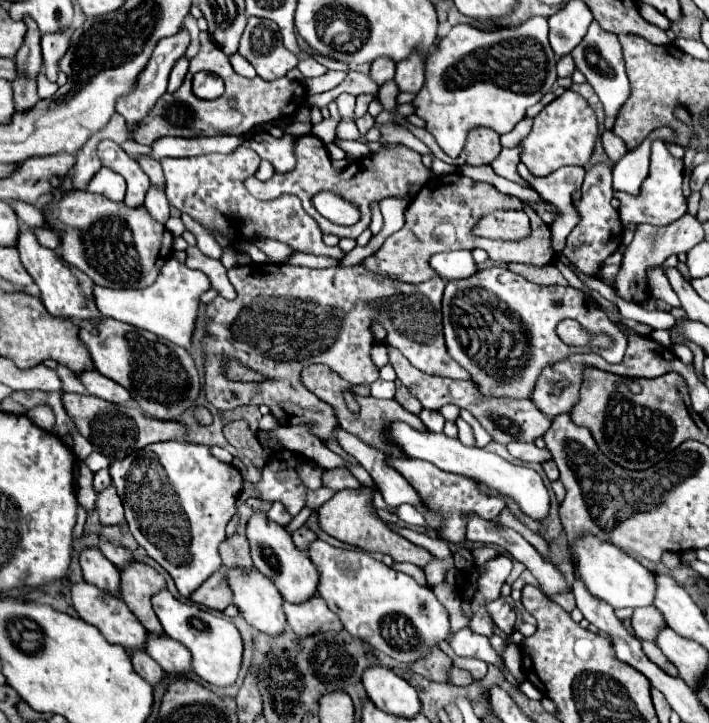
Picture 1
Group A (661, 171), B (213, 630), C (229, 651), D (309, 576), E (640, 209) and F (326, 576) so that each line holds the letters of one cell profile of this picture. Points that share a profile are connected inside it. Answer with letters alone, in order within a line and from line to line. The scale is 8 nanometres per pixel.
A E
B C
D
F

